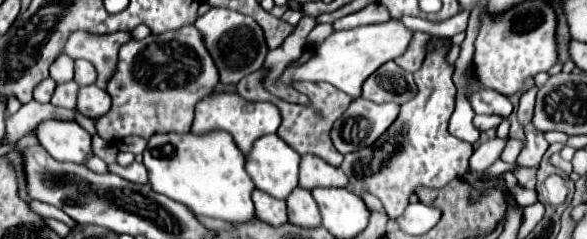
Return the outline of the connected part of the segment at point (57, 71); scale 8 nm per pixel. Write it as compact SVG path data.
M63 54L63 58L57 58L57 62L53 62L51 78L57 84L65 84L73 80L73 60L67 54Z

